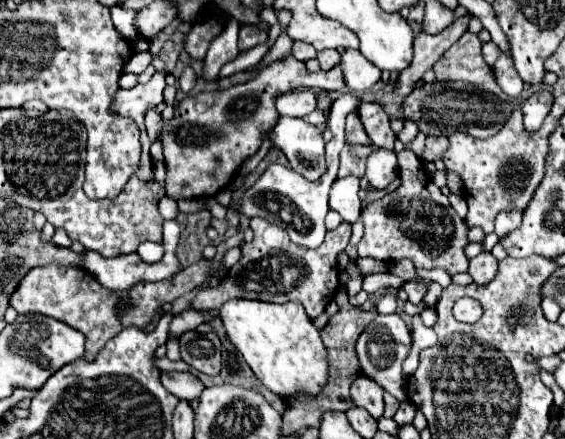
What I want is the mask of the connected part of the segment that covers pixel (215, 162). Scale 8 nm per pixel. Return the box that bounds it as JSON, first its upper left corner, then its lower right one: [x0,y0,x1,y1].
[159,56,345,198]

